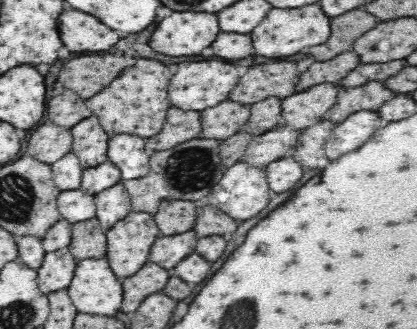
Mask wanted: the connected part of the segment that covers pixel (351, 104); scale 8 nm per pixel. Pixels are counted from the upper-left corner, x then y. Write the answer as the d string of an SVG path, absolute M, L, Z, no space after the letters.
M371 81L363 87L353 87L353 89L338 89L337 101L323 115L335 124L347 119L348 115L357 111L377 112L378 109L389 99L393 99L395 93L383 87L379 81Z

